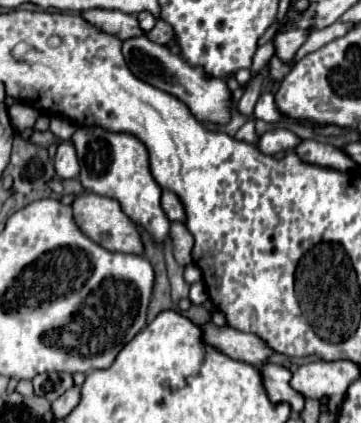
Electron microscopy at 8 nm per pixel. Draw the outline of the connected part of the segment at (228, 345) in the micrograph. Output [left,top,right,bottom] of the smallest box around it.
[199,321,273,367]

